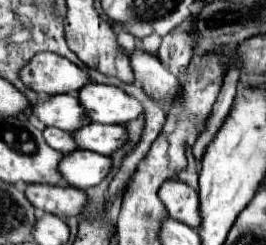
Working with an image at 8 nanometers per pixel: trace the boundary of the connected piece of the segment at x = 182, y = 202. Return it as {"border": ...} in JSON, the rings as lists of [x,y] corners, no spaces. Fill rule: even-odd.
{"border":[[[172,179],[160,187],[158,195],[160,195],[162,203],[166,205],[170,217],[186,223],[192,229],[198,229],[198,225],[200,225],[198,193],[190,185],[182,183],[180,179]]]}

